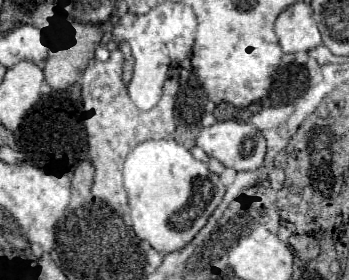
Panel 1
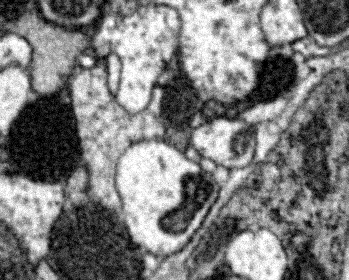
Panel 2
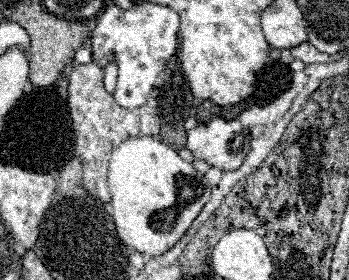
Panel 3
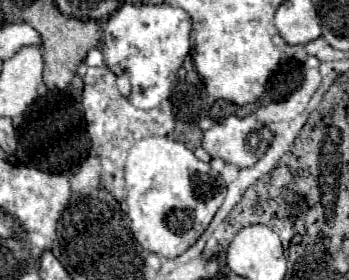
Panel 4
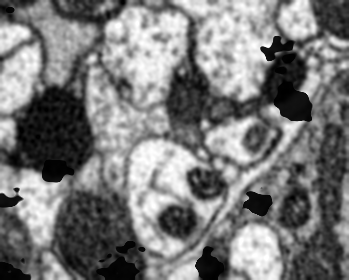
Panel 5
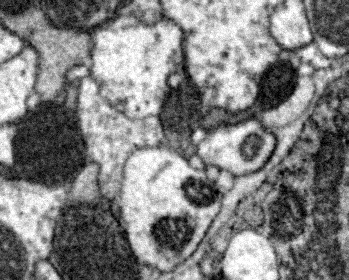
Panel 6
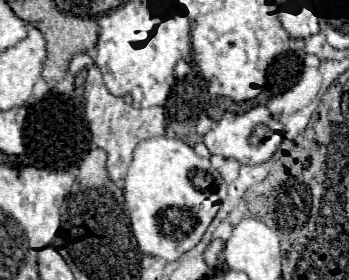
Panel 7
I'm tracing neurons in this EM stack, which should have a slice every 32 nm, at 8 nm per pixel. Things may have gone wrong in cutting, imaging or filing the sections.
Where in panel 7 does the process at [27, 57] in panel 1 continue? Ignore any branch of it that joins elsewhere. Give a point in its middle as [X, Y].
[4, 29]

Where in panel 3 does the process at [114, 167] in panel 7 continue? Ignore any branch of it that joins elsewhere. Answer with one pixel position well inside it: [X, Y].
[101, 124]

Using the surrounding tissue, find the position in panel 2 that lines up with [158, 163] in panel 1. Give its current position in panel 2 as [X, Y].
[150, 165]

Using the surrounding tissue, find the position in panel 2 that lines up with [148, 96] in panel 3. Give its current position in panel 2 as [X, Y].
[151, 98]

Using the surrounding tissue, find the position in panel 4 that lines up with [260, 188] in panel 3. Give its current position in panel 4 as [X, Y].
[276, 186]

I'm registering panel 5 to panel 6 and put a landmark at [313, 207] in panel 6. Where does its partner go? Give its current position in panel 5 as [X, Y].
[318, 198]

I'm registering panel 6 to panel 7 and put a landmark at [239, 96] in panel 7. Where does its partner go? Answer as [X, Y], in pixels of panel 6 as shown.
[233, 106]

